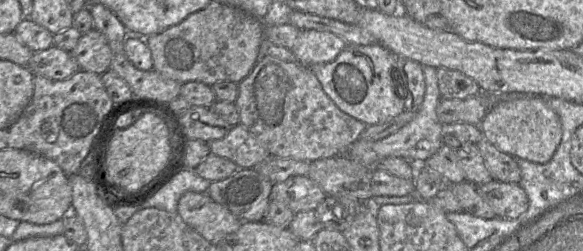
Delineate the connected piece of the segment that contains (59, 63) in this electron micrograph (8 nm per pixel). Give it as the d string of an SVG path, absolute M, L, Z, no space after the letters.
M53 45L46 50L33 52L27 68L34 75L52 80L65 80L80 69L70 52Z

